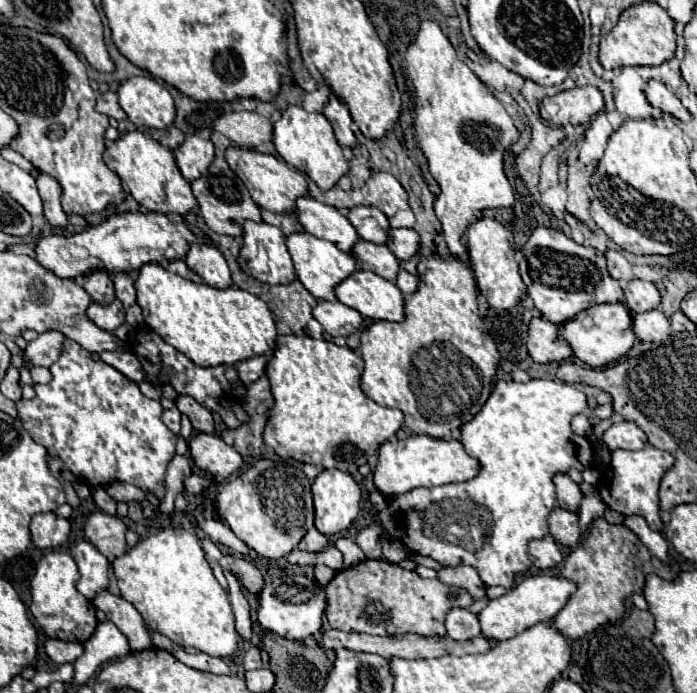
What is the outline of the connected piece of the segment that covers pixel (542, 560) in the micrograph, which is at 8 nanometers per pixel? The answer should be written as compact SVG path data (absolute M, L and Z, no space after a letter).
M540 538L540 540L532 540L528 544L528 552L532 558L532 564L540 570L548 570L548 568L556 568L562 562L562 552L558 548L558 544L552 538Z

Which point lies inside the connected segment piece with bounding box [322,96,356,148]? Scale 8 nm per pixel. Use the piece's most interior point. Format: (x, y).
(338, 115)

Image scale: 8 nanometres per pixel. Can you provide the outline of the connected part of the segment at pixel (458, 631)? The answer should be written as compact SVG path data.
M452 608L448 612L446 628L448 628L448 636L454 640L460 640L460 642L472 640L472 638L482 634L478 616L472 614L470 610L462 610L462 608Z

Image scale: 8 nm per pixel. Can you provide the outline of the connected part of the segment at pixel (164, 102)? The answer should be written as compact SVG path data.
M150 76L130 78L120 84L118 98L122 110L136 128L166 130L176 118L176 106L170 92Z

